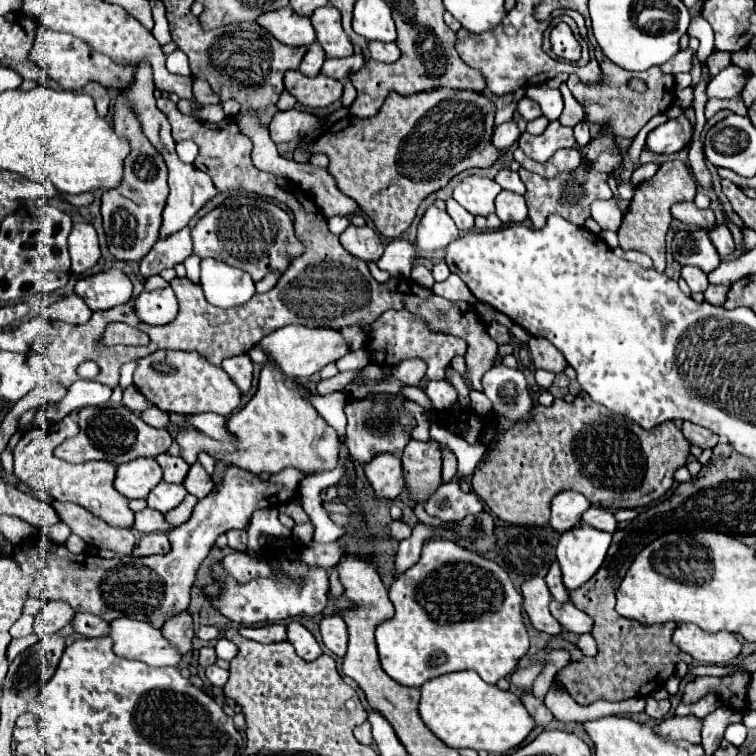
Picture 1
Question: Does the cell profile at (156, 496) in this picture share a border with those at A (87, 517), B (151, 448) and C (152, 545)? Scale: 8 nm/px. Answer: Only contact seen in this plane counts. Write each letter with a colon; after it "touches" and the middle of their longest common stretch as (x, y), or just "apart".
A: apart
B: apart
C: apart

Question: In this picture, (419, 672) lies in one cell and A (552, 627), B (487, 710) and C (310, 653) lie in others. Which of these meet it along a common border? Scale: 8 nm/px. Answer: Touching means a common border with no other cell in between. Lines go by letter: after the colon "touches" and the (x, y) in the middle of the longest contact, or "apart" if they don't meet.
A: touches (522, 599)
B: touches (458, 671)
C: apart

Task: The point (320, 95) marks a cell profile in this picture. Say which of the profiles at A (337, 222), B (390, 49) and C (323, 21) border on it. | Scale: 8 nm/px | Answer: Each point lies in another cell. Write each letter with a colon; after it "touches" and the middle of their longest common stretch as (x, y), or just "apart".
A: apart
B: apart
C: apart

